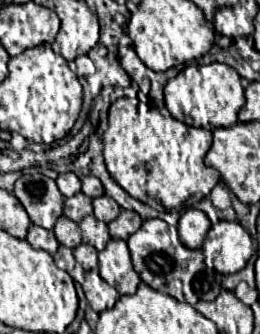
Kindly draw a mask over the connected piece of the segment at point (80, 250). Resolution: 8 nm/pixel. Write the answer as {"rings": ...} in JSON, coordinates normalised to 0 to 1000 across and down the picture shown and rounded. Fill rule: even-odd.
{"rings":[[[304,731],[281,754],[288,754],[296,790],[312,790],[327,808],[373,802],[373,749],[350,731]]]}

